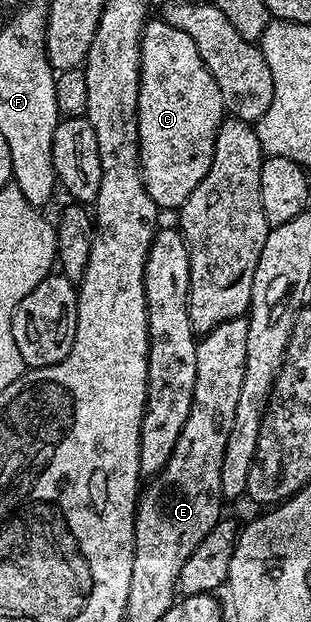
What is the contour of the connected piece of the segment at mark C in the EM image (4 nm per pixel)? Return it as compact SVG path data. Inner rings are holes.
M163 20L144 23L144 35L140 37L140 95L138 96L138 136L140 137L140 175L150 200L161 211L183 206L184 201L202 184L202 176L210 172L210 160L214 156L214 140L218 128L224 123L226 111L224 97L214 84L214 76L202 64L194 40L178 28Z

